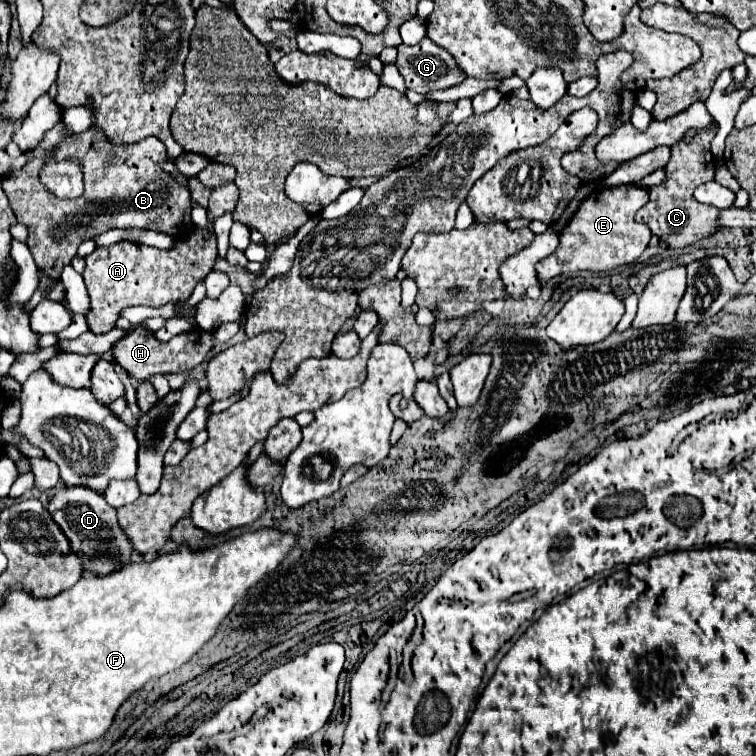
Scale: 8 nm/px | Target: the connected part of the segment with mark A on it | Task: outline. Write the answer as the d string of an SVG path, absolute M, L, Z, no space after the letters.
M193 230L189 236L177 240L173 250L159 250L153 246L141 246L133 242L117 242L111 246L97 246L95 252L85 256L85 272L83 280L91 298L91 312L87 314L87 322L91 332L109 332L119 318L119 312L127 306L163 306L173 300L187 300L199 280L211 272L213 262L217 258L217 246L213 234L205 234L201 230Z

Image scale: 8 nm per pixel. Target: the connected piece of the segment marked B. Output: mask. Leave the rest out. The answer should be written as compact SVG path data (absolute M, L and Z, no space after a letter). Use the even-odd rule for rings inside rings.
M89 128L83 134L71 136L63 148L59 148L59 158L83 158L85 192L75 200L59 200L53 194L43 194L39 186L37 168L39 162L29 162L19 172L9 172L3 176L1 186L7 192L9 204L21 224L29 226L27 246L43 272L59 280L61 270L77 252L83 240L95 234L107 232L111 228L139 228L155 230L171 236L185 234L191 226L191 192L189 184L179 184L169 172L161 168L163 162L175 164L167 156L163 142L155 136L143 138L133 144L113 144L101 128Z

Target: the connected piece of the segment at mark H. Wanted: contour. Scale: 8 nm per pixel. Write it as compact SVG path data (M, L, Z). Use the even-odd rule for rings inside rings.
M139 324L113 346L113 358L117 364L121 364L123 370L133 374L137 380L149 380L153 374L171 374L195 368L205 360L211 348L213 348L213 336L211 332L205 332L201 328L193 328L189 332L173 336L169 342L161 342L155 338L153 330Z

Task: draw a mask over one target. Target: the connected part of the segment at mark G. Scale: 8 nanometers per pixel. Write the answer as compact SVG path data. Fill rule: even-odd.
M427 36L417 46L401 44L395 64L405 78L405 86L419 94L447 90L467 78L455 58Z

